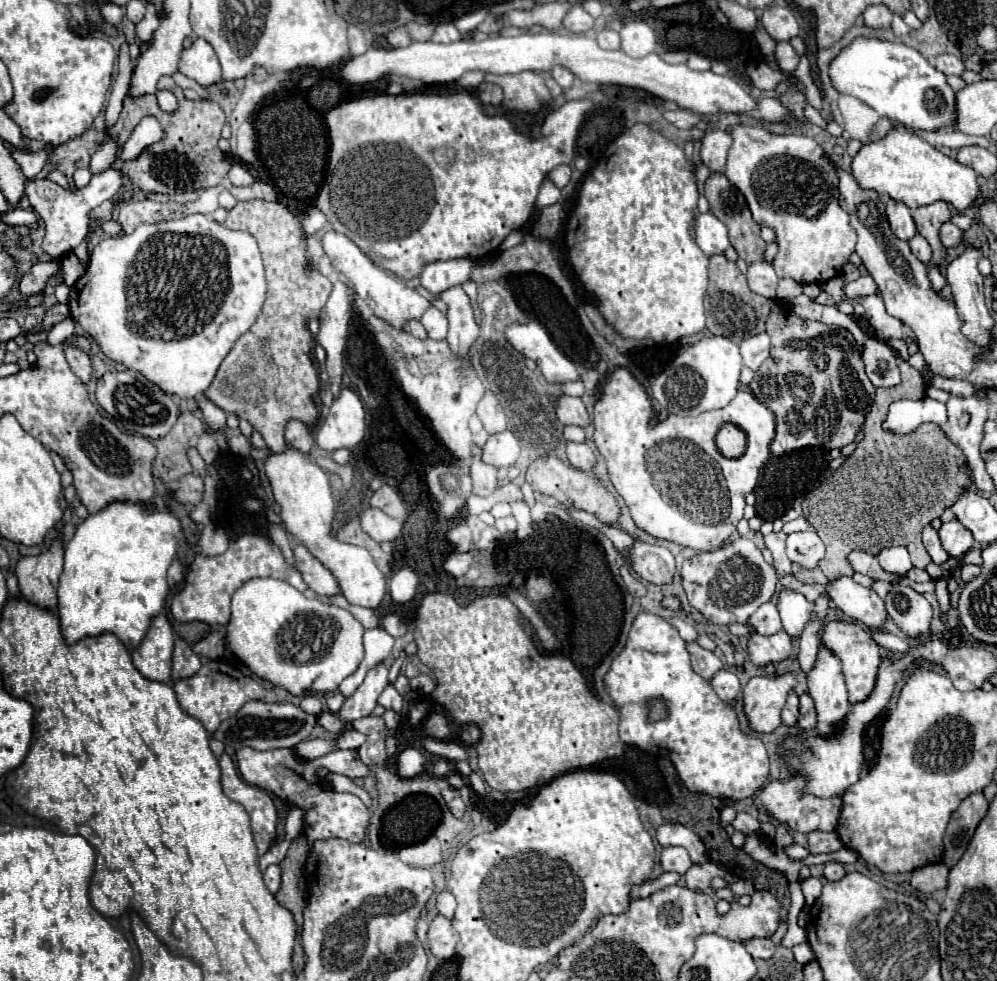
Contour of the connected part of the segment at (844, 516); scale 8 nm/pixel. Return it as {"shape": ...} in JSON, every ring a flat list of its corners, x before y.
{"shape":[[907,361,899,363,901,383,889,389,877,389,875,401,865,419,865,439,857,445,851,457,827,479,813,489,805,501,803,511,827,547,825,559,819,563,829,579,853,575,847,563,849,551,867,551,877,555,889,545,905,545,911,553,913,565,925,569,931,563,923,543,921,531,927,523,941,517,953,505,957,495,971,485,961,469,965,457,957,445,949,441,943,429,935,423,923,423,911,435,891,435,881,429,881,421,889,405,897,399,923,399,925,385]]}

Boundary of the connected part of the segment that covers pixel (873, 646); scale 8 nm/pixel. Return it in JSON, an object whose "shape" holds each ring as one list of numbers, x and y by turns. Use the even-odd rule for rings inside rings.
{"shape":[[833,621,825,627,821,633,821,641,841,659,843,663,843,675,849,689,849,703,859,703,869,697,875,685,877,667,881,663,879,645,871,639,871,635,859,625,859,623,847,623,847,621]]}

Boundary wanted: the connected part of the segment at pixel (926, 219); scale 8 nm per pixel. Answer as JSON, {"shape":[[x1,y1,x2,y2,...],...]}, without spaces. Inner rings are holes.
{"shape":[[939,201,933,205,925,205,925,207,917,207,911,211,913,221,917,225,917,233,923,235,927,239,927,243,933,249,933,267,929,269,929,279,935,291,941,291,943,285,947,283,943,273,941,273,941,263,947,259,947,249,943,247,941,239,939,239,939,227,947,221,951,221,951,209,947,203]]}

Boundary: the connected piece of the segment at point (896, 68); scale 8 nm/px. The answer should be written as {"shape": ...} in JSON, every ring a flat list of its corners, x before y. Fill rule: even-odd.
{"shape":[[857,37,831,61,829,77,839,93,857,97,881,117,903,123,913,131,939,131,953,127,957,121,955,91,949,87,947,77,905,43]]}

